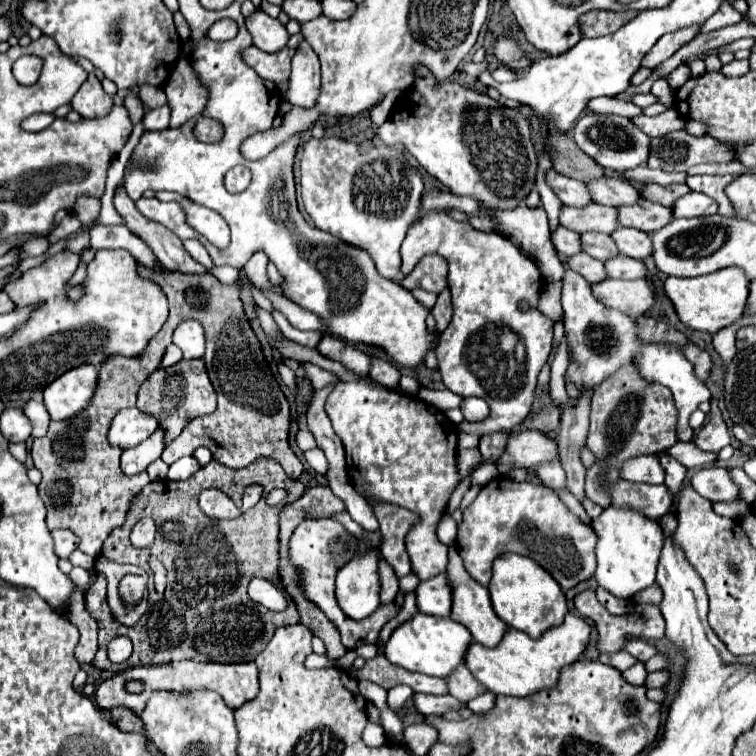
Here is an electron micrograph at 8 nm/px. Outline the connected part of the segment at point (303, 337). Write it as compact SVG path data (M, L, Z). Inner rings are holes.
M274 308L272 310L272 316L274 316L278 328L282 330L282 334L284 334L288 340L292 340L292 342L296 342L296 344L300 344L300 346L306 346L306 348L318 348L318 340L324 336L322 332L300 332L300 330L292 328L292 326L288 324L288 320L286 320L280 312L276 312Z

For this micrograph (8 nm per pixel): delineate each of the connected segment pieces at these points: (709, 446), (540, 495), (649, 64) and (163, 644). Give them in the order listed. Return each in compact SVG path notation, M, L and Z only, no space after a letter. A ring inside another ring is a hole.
M711 399L710 404L710 422L698 432L694 444L696 444L700 450L706 450L706 452L720 452L726 444L730 444L730 430L728 430L726 422L724 422L722 416L720 416L718 399ZM714 416L720 416L720 420L716 420Z
M504 476L486 484L476 500L466 508L464 520L458 526L456 538L464 568L482 586L488 586L492 576L492 560L504 552L530 556L556 578L562 590L570 590L582 580L594 576L596 570L596 534L572 514L566 504L548 488L532 486L530 482L512 482Z
M700 26L696 28L686 28L684 32L672 32L672 36L664 36L664 40L656 42L656 48L652 48L652 52L648 52L648 56L644 56L642 66L644 68L656 68L660 66L664 60L668 60L680 46L684 46L686 42L690 42Z
M210 460L188 480L150 482L144 486L144 500L138 496L130 502L126 522L110 532L110 536L104 540L100 556L112 562L128 562L134 558L146 560L150 554L156 554L168 570L168 588L160 600L150 600L146 614L136 626L126 628L114 618L108 606L106 578L96 572L98 580L86 596L86 610L100 628L98 652L94 658L94 666L98 670L122 672L132 666L168 664L176 660L250 662L256 658L256 654L262 652L262 648L274 636L276 628L298 622L298 612L294 606L288 606L276 614L264 610L264 606L250 600L246 594L252 578L272 578L272 582L278 582L276 568L280 508L268 506L266 500L260 500L254 508L234 520L208 518L198 508L198 494L202 488L218 488L234 498L236 506L242 506L242 490L252 482L264 486L264 496L274 488L286 490L288 502L294 502L304 494L304 484L290 478L280 464L274 464L274 460L258 460L250 468L242 470L232 470L218 460ZM144 516L150 516L156 522L156 540L152 546L138 550L130 544L128 536L132 526ZM184 520L188 524L188 534L176 534L176 522ZM116 636L128 636L134 644L130 660L122 664L112 664L106 656L106 646Z

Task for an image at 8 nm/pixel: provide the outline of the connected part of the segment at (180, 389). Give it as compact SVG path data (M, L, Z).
M180 360L170 368L158 368L142 382L136 408L146 414L154 414L160 420L160 426L168 428L168 442L174 440L190 420L212 414L216 410L216 392L208 380L204 360Z

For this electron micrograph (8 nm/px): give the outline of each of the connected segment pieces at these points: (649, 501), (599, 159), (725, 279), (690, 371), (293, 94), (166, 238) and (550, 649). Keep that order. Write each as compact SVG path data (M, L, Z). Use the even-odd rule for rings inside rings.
M622 480L616 488L612 488L612 502L614 506L632 506L644 512L644 516L658 520L672 508L674 496L666 484L634 484Z
M586 114L574 126L574 140L604 170L626 172L648 162L650 136L646 136L632 120L616 114Z
M726 268L698 278L666 278L664 292L674 304L674 310L686 328L716 334L742 316L748 298L748 280L740 268Z
M570 268L564 274L564 288L562 288L562 308L564 308L564 326L566 326L566 342L570 364L564 374L566 384L574 384L580 392L588 390L594 392L604 380L608 380L620 368L632 364L638 368L640 378L648 384L662 384L670 388L675 406L678 410L678 440L690 442L694 430L688 424L690 414L698 408L700 402L708 402L712 398L710 390L698 380L694 374L694 364L682 354L676 344L670 342L642 342L636 324L630 316L622 314L620 310L612 310L600 304L590 290L590 284Z
M304 42L292 58L292 76L282 98L294 106L314 108L320 96L320 64L316 52Z
M120 184L114 194L114 206L118 214L126 220L126 226L144 238L144 242L152 248L156 258L168 268L168 270L182 270L182 272L206 272L202 264L198 264L182 246L182 240L168 232L168 228L146 220L134 206L134 200L128 198L124 186Z
M566 614L562 624L548 628L540 638L530 638L520 630L508 628L500 644L494 648L486 648L478 642L472 642L464 656L464 664L472 672L472 676L490 692L506 696L528 696L532 692L554 686L560 668L580 658L588 644L588 638L590 626L586 624L586 620L574 614Z

